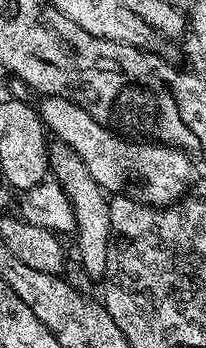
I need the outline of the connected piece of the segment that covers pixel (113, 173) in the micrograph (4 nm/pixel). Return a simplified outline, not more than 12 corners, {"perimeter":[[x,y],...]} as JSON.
{"perimeter":[[45,96],[47,130],[77,153],[105,192],[128,167],[156,199],[184,189],[190,157],[178,147],[122,145],[87,108]]}

